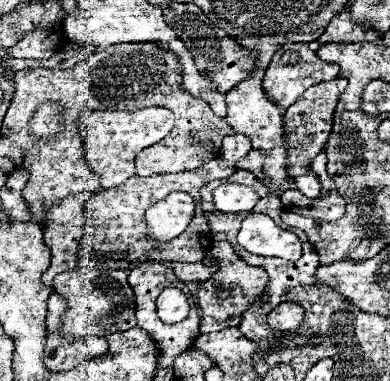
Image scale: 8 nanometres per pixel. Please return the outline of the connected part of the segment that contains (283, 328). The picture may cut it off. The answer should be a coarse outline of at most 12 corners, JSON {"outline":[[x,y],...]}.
{"outline":[[280,303],[268,315],[268,327],[280,337],[296,333],[304,309]]}

